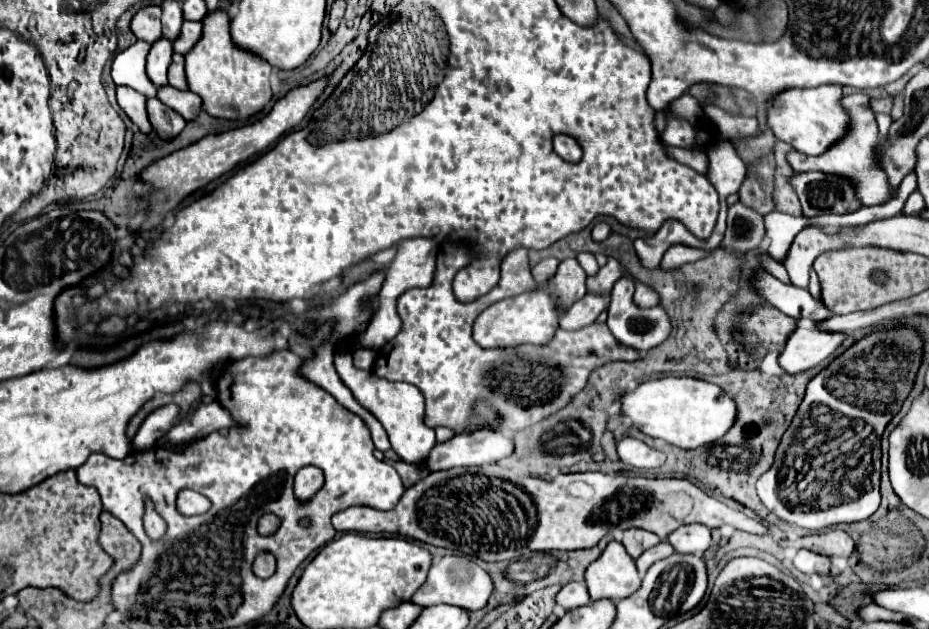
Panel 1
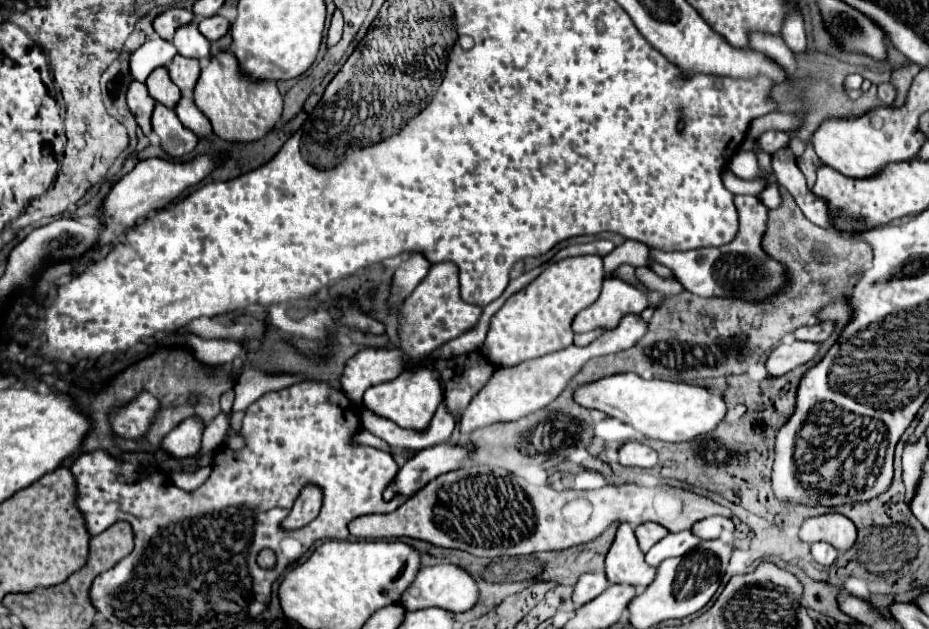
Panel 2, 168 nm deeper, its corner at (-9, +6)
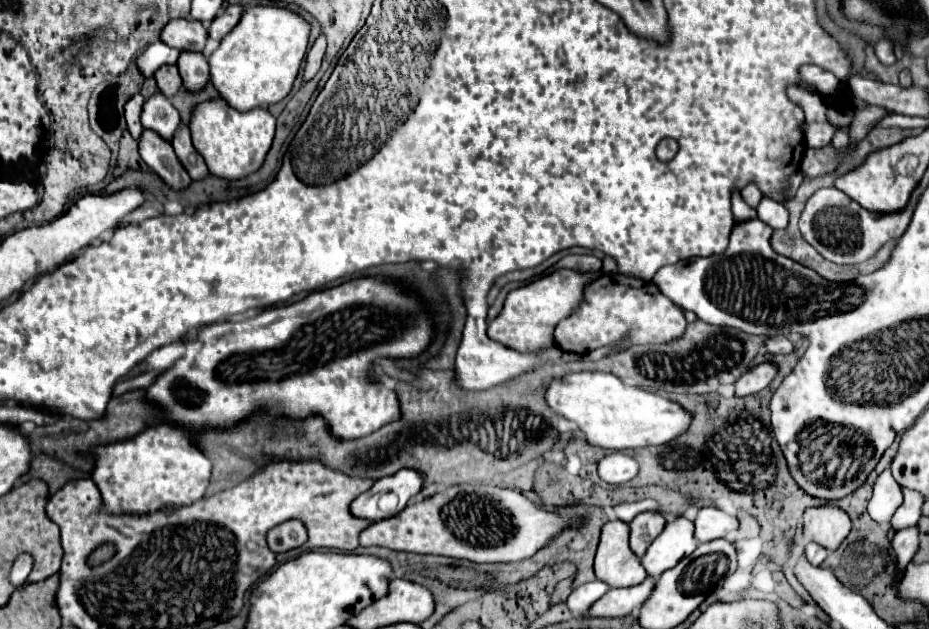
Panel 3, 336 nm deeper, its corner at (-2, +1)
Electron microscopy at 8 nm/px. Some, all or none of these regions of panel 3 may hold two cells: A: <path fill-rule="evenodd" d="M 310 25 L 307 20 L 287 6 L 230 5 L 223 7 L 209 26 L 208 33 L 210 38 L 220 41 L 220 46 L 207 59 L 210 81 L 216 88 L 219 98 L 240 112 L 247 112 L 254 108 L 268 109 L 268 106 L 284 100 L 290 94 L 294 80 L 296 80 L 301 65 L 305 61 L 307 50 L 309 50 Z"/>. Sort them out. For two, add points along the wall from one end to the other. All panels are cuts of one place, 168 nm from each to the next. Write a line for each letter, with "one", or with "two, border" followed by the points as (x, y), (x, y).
A: two, border (245, 7), (236, 25), (220, 41)

